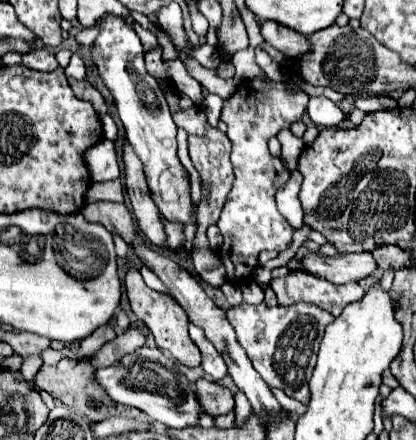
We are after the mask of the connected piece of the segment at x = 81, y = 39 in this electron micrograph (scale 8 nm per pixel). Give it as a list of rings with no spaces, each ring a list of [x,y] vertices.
[[[98,18],[98,20],[96,20],[96,24],[94,24],[92,28],[80,30],[80,32],[76,34],[76,42],[78,42],[80,46],[90,46],[90,44],[94,42],[94,36],[98,34],[98,24],[102,24],[102,18]]]

